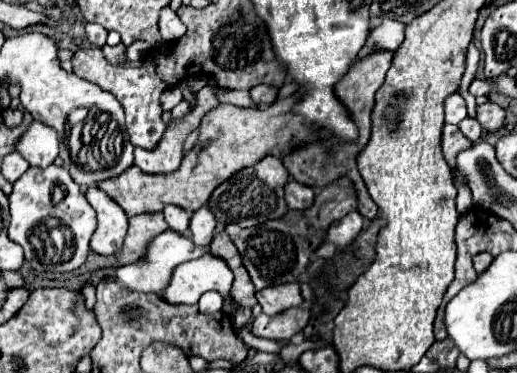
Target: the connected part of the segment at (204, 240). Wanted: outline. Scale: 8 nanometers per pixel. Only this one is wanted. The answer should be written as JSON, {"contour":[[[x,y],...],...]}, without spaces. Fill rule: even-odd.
{"contour":[[[203,205],[201,209],[197,209],[191,217],[191,239],[195,245],[209,245],[213,235],[215,235],[215,227],[217,227],[217,219],[213,215],[213,211],[209,211],[209,205]]]}

